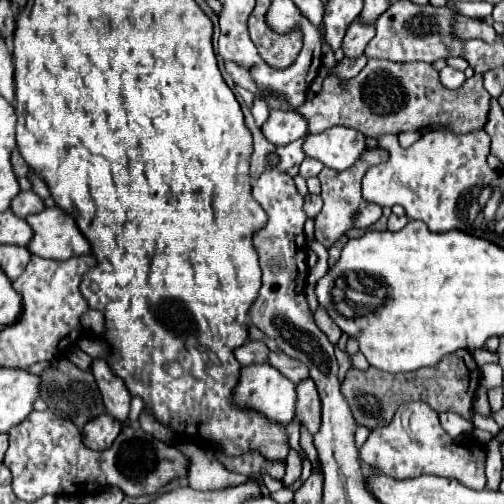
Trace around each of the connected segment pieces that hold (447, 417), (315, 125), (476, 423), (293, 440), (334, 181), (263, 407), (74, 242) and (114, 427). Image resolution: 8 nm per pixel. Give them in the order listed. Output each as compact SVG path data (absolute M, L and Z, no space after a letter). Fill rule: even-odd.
M442 412L440 414L440 424L452 438L469 434L473 430L473 426L468 420L464 420L462 416L458 416L454 412Z
M370 58L362 72L350 78L344 86L338 78L328 76L322 82L322 90L302 104L298 112L308 120L310 134L318 134L332 126L356 128L366 136L380 138L384 134L398 136L408 130L422 130L442 126L454 134L466 134L486 124L490 108L490 94L482 86L482 76L474 74L458 90L444 88L438 80L438 72L426 62L390 62Z
M474 407L472 408L472 420L471 420L474 428L486 430L490 432L492 435L496 435L497 432L500 431L499 426L494 421L492 416L483 416L478 414Z
M294 419L290 424L285 426L288 435L289 445L295 449L300 456L305 456L302 448L300 447L300 423Z
M384 148L366 150L362 154L362 158L358 160L358 164L354 164L354 168L348 168L348 170L342 170L342 172L324 168L318 174L318 178L322 182L322 200L324 200L324 206L322 206L322 212L316 216L316 240L324 248L330 248L350 228L368 228L368 226L372 226L382 216L382 208L378 204L372 204L372 202L368 202L368 200L362 198L362 188L360 186L362 186L362 176L366 174L366 170L372 168L372 166L378 166L378 164L382 164L386 160L388 160L388 152ZM352 212L360 212L360 214L358 214L358 218L356 218L354 224L348 224L348 218L352 216Z
M252 364L240 368L240 380L234 386L232 392L232 402L238 408L254 410L260 412L264 418L278 422L278 424L288 424L294 418L294 404L296 404L296 384L292 384L286 376L276 372L276 368L268 364Z
M46 208L38 214L26 218L34 230L34 238L28 244L28 250L42 258L68 260L72 256L90 254L90 242L78 230L74 218L62 208Z
M108 414L96 416L82 428L82 442L90 450L106 450L120 434L120 422Z

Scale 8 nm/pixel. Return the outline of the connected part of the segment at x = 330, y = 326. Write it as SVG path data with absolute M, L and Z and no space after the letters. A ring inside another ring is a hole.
M318 308L318 310L314 312L314 320L316 320L318 328L330 338L330 342L336 344L338 338L340 338L340 334L342 334L342 330L338 328L338 324L334 324L334 320L330 320L330 318L326 316L326 310L324 310L324 308Z

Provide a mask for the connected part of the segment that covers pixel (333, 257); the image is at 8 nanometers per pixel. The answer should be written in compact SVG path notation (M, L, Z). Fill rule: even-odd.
M342 236L342 240L338 240L338 242L328 250L328 254L330 254L330 258L328 258L328 266L330 266L330 268L334 268L334 264L338 262L340 252L342 252L342 248L346 246L346 242L348 242L348 236Z

